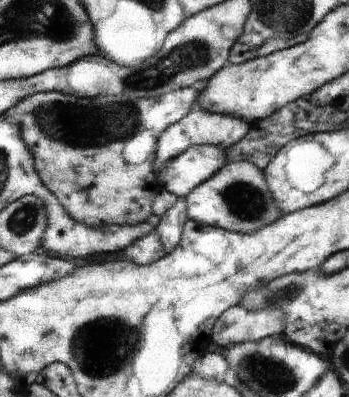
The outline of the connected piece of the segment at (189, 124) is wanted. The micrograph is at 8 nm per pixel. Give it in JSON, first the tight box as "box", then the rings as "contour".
{"box":[155,106,249,177],"contour":[[[194,106],[184,119],[178,120],[178,122],[170,126],[168,130],[162,132],[160,138],[158,138],[157,160],[155,162],[156,177],[157,172],[160,172],[162,168],[165,168],[166,164],[168,164],[170,160],[176,159],[178,155],[188,150],[189,147],[192,147],[193,145],[214,145],[228,149],[232,147],[234,143],[238,143],[244,139],[249,130],[249,123],[245,120],[240,120],[240,118],[235,116],[226,116],[226,114],[206,112],[206,110],[202,110]]]}

